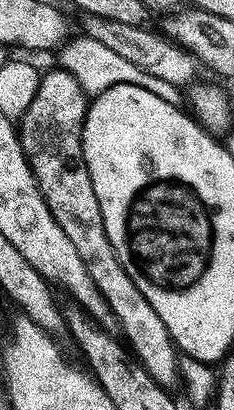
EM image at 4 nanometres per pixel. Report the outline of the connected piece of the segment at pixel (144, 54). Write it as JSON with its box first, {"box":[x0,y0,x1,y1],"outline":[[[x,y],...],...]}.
{"box":[82,16,199,89],"outline":[[[84,16],[82,31],[86,38],[102,42],[107,49],[114,50],[119,57],[124,57],[133,65],[139,66],[145,72],[151,73],[152,76],[160,80],[167,81],[168,84],[181,89],[190,86],[197,78],[199,64],[193,55],[182,49],[177,44],[173,44],[164,34],[156,30],[149,31],[147,27],[137,24],[124,25],[121,21],[107,21],[105,18]]]}

